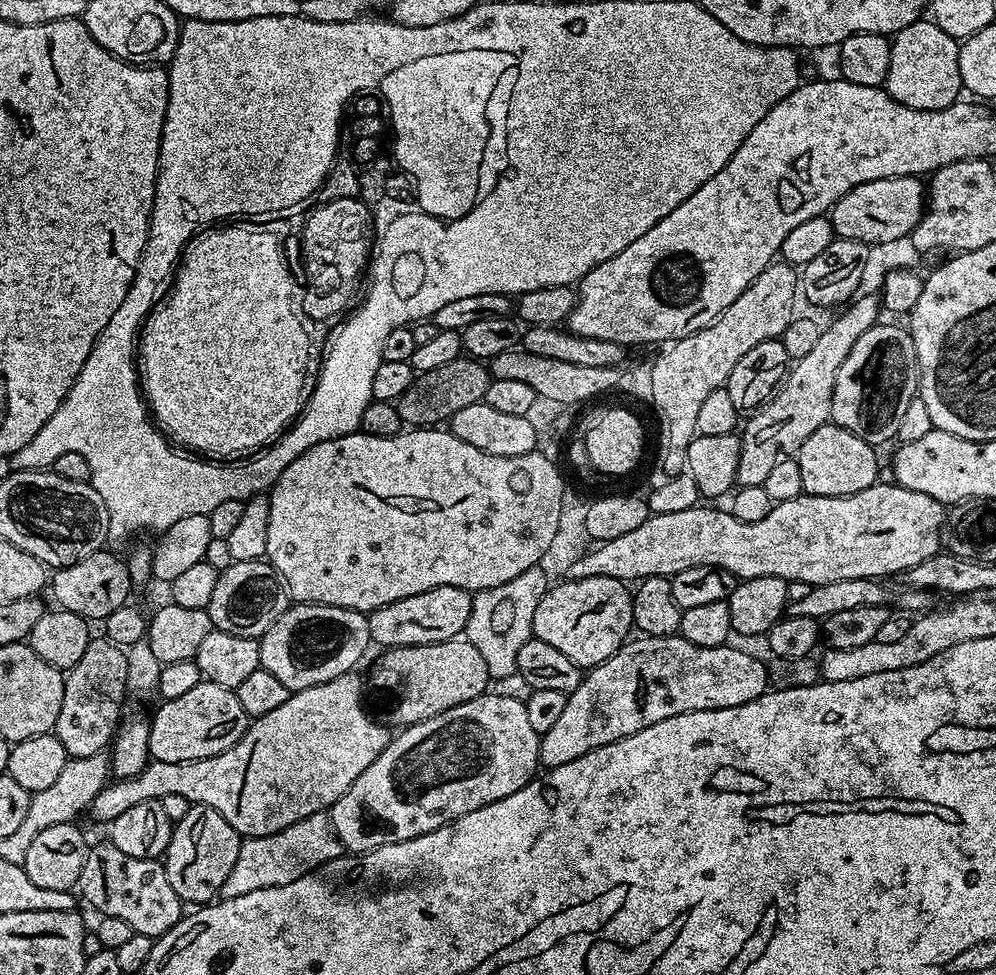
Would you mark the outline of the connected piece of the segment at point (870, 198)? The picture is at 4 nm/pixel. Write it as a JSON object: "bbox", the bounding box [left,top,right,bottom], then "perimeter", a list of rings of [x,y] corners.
{"bbox":[830,176,926,246],"perimeter":[[[918,176],[878,178],[862,186],[854,186],[830,209],[830,219],[837,237],[862,242],[869,246],[892,244],[895,240],[911,237],[924,216],[926,184]]]}

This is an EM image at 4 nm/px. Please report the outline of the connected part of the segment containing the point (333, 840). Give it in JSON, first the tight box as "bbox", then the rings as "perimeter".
{"bbox":[220,811,346,900],"perimeter":[[[327,811],[310,814],[310,818],[302,818],[302,822],[286,826],[286,830],[278,830],[269,836],[249,836],[241,839],[234,870],[230,870],[226,882],[222,882],[220,896],[229,900],[242,894],[250,894],[250,890],[286,886],[310,874],[315,868],[320,868],[332,860],[339,860],[345,852],[346,849],[332,825],[331,815]]]}

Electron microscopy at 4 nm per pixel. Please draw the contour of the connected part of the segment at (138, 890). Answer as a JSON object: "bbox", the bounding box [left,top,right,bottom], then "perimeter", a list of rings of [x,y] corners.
{"bbox":[78,843,182,936],"perimeter":[[[93,843],[89,847],[78,885],[82,900],[84,895],[85,902],[97,908],[101,917],[122,919],[132,927],[135,935],[165,936],[181,918],[182,901],[174,894],[174,886],[170,886],[170,878],[166,878],[163,863],[159,859],[130,858],[130,854],[122,854],[118,846],[103,843]]]}

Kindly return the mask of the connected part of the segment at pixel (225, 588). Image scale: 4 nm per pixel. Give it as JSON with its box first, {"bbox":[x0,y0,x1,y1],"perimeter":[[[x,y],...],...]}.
{"bbox":[206,559,290,638],"perimeter":[[[267,559],[232,560],[229,565],[221,571],[214,598],[210,598],[206,609],[212,627],[217,632],[259,638],[290,607],[288,589]]]}

